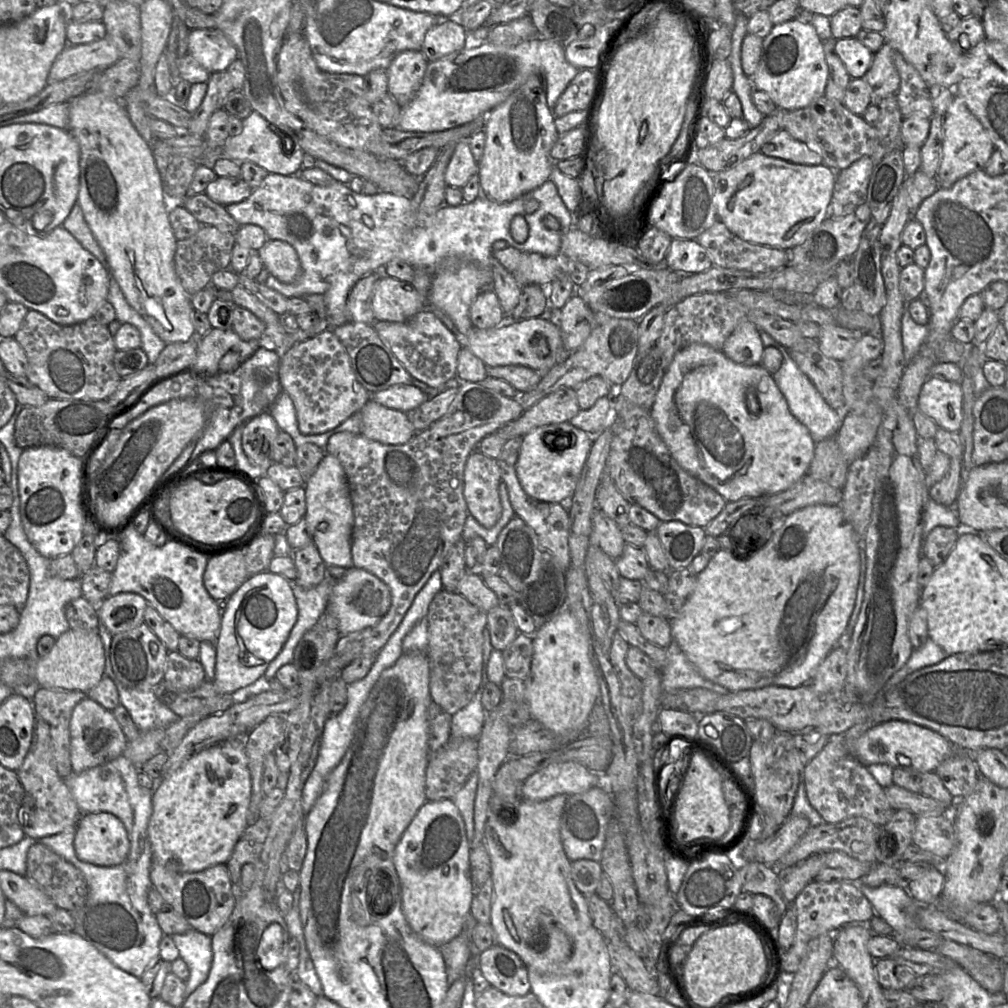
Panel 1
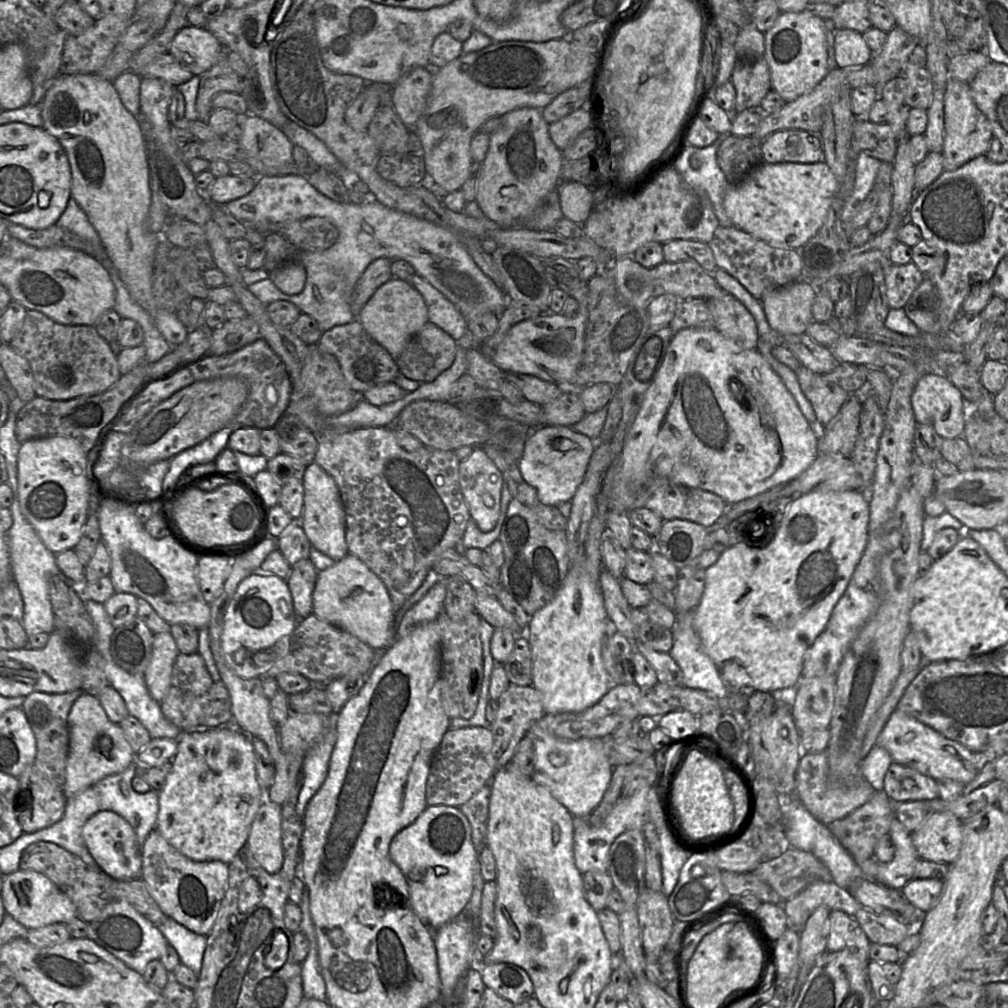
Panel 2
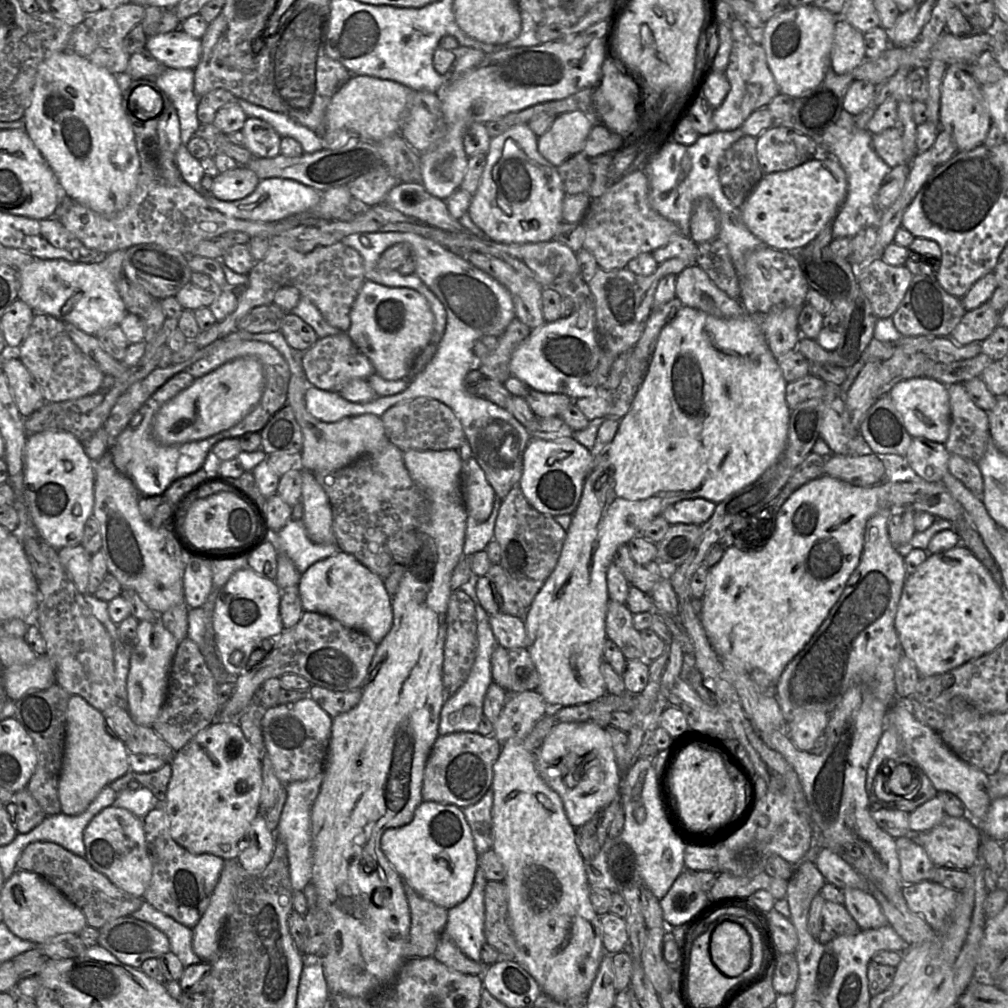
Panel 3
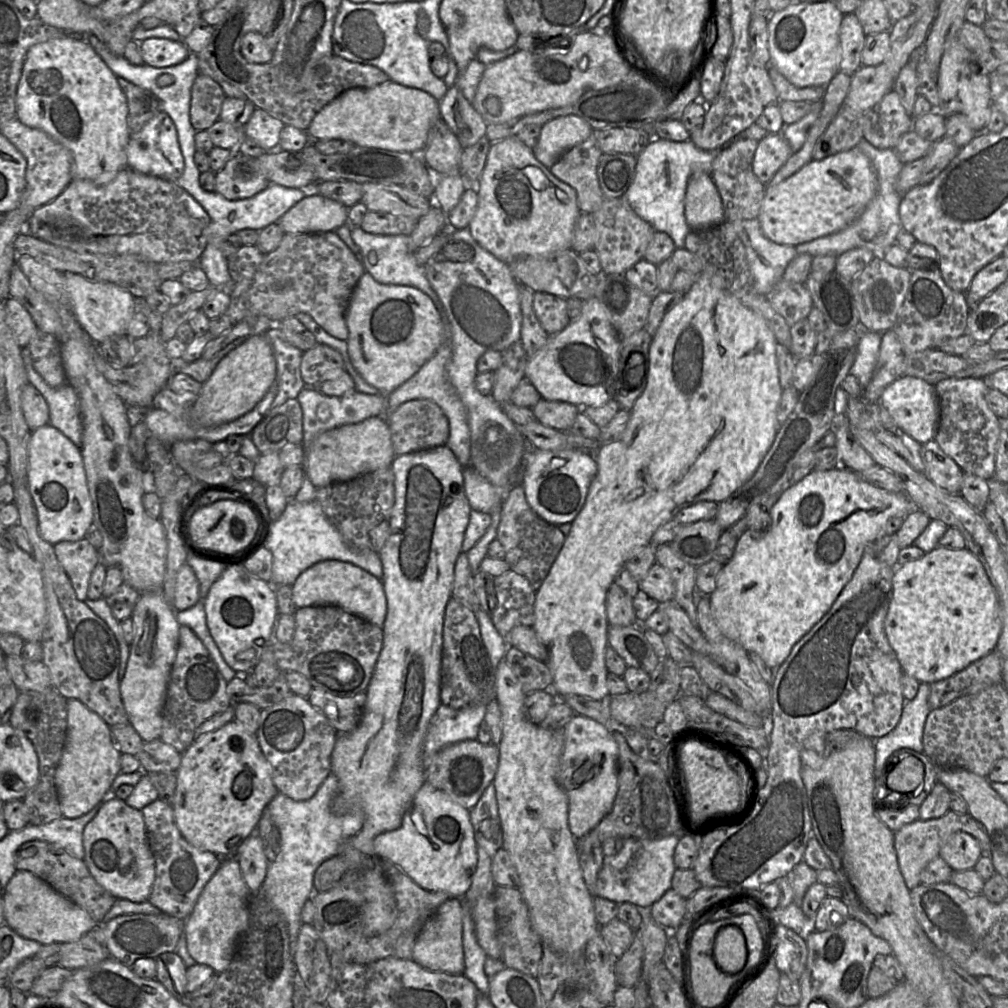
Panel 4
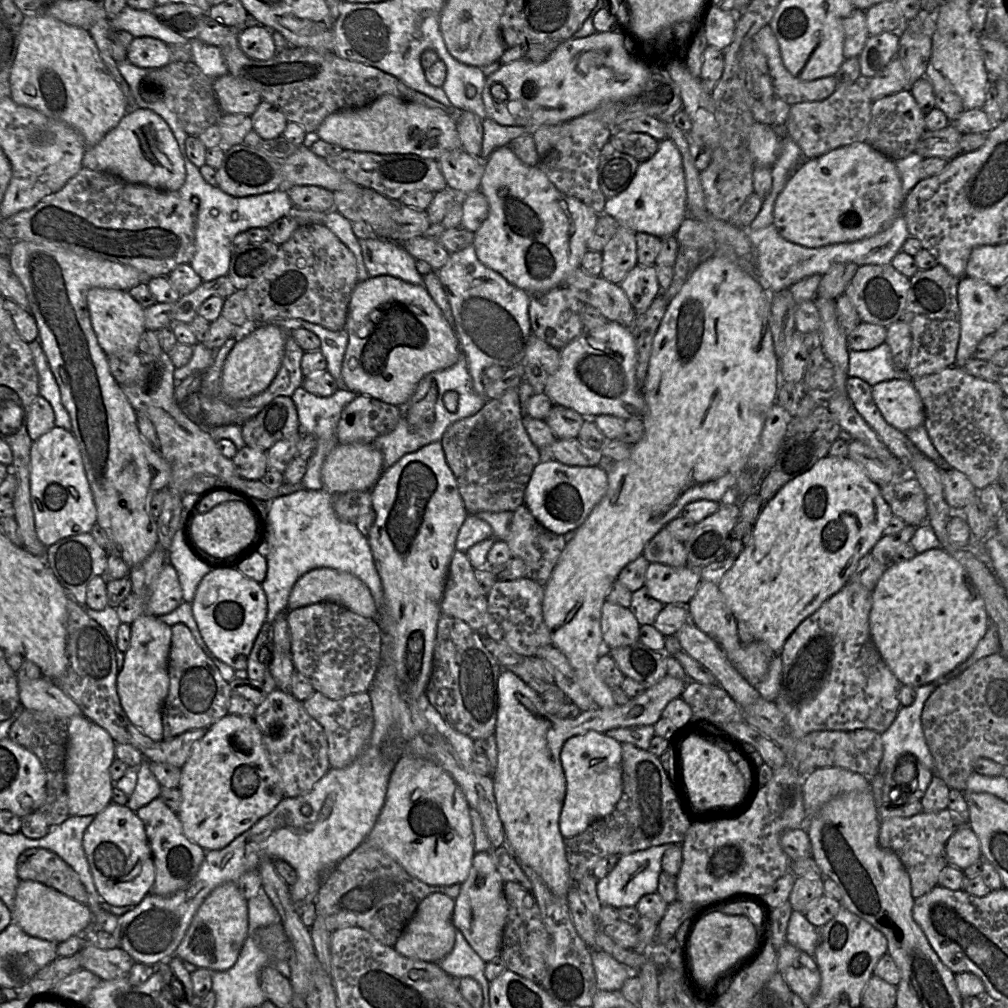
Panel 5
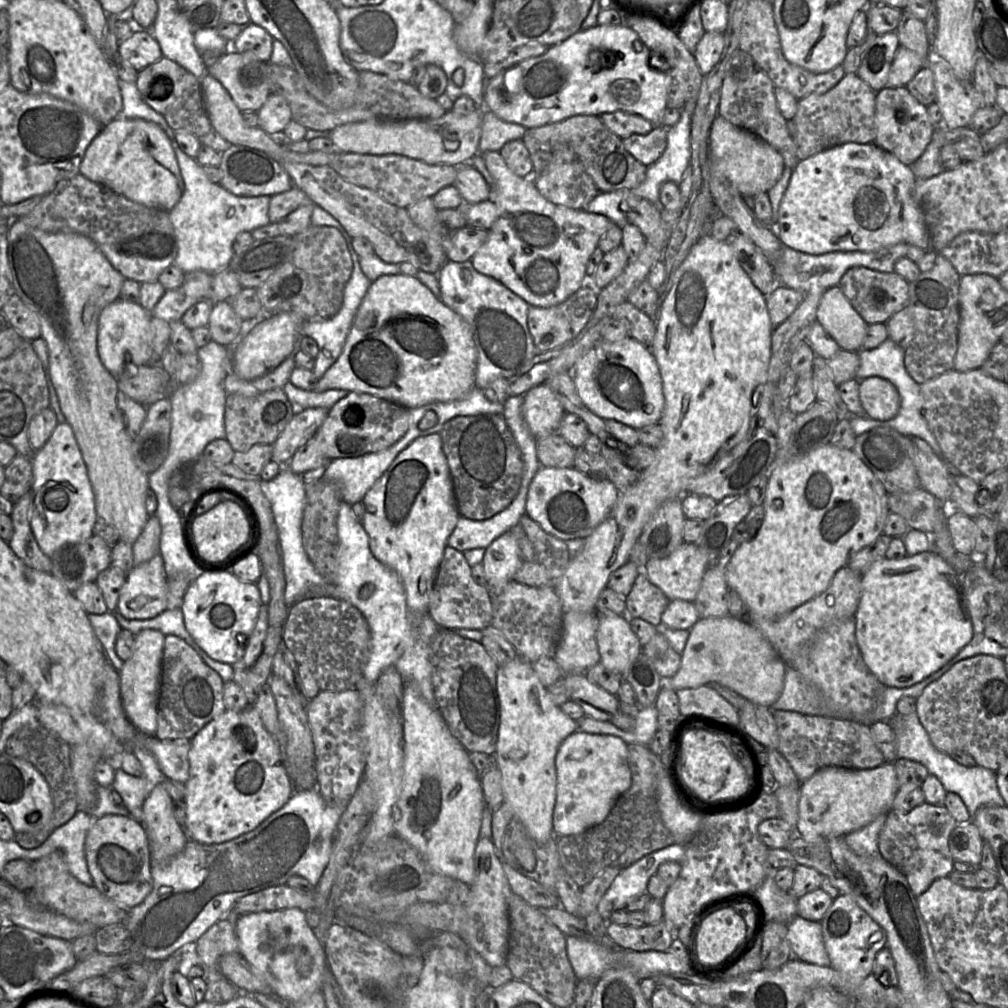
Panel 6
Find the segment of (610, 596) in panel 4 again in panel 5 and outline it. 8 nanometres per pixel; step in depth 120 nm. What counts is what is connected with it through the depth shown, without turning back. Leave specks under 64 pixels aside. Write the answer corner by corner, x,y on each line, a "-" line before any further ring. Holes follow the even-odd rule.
604,602
600,623
604,646
609,649
627,646
639,639
640,625
629,608

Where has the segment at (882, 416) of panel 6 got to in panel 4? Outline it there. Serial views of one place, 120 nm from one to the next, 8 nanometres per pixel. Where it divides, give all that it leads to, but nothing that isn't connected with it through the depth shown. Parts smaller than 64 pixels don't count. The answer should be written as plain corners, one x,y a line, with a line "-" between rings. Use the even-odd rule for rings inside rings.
902,375
884,389
879,403
887,409
896,425
919,443
925,444
934,439
940,416
939,400
934,385
921,378

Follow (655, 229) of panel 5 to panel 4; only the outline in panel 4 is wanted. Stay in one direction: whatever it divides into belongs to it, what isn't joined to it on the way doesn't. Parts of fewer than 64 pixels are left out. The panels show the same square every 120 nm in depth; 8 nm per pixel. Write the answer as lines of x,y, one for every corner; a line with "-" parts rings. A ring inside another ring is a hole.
653,138
651,143
636,156
635,177
623,197
635,213
656,231
667,233
677,249
684,248
686,236
691,230
685,217
685,197
689,177
695,170
703,170
710,174
719,151
720,149
702,150
690,140
676,142

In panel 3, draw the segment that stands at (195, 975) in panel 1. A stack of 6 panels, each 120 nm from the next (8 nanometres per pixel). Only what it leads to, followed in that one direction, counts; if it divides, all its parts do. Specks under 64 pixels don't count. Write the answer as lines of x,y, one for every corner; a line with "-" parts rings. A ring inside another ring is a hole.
145,900
131,916
150,923
162,931
169,940
170,951
179,958
184,968
202,962
192,949
193,932
191,928
158,911

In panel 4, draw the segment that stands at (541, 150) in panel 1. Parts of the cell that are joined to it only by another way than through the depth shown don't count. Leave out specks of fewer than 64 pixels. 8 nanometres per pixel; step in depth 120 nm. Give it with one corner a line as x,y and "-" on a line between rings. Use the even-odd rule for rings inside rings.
516,135
491,144
475,187
478,206
469,231
497,259
509,263
519,256
547,256
572,249
575,223
581,214
576,191
554,176

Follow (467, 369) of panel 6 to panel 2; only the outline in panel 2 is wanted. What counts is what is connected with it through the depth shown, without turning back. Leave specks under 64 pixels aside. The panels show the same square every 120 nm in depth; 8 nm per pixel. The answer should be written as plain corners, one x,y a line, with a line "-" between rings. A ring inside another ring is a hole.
393,277
375,291
357,319
366,332
397,360
407,342
428,322
428,312
420,292
408,281

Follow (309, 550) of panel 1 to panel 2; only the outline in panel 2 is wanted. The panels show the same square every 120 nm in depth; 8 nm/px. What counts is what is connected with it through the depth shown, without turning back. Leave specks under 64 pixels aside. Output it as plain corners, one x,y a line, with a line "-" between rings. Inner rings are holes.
309,558
302,559
292,566
287,583
299,621
313,613
313,591
318,572

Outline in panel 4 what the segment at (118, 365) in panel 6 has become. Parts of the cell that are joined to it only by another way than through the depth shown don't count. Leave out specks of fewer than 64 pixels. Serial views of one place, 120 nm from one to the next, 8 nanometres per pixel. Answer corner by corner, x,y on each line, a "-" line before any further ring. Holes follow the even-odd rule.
64,272
64,288
73,314
93,342
99,344
112,335
127,335
129,322
136,312
135,297
129,291
116,284
95,282
72,272

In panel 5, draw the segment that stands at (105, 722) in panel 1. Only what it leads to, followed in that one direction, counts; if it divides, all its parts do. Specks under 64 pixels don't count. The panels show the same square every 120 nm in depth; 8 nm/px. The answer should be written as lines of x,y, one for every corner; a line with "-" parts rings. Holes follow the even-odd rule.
84,715
69,719
65,783
71,816
95,816
111,802
115,783
111,780
109,767
115,759
115,746
109,733

